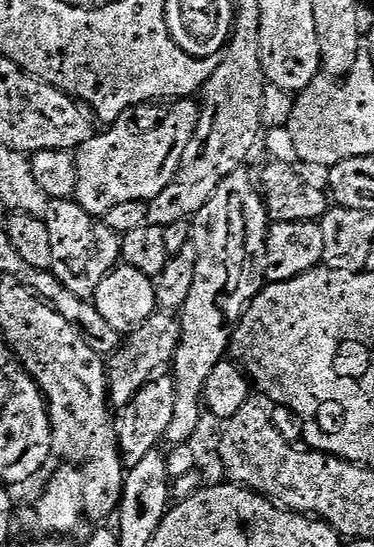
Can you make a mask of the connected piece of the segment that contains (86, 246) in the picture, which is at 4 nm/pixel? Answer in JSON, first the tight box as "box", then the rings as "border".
{"box":[43,200,122,299],"border":[[[52,200],[43,215],[51,232],[51,273],[75,296],[92,299],[103,280],[122,261],[121,238],[96,214],[89,214],[75,200]]]}

